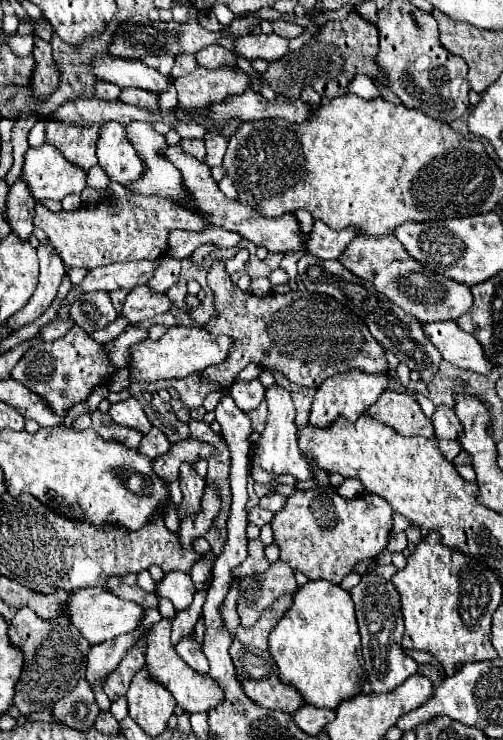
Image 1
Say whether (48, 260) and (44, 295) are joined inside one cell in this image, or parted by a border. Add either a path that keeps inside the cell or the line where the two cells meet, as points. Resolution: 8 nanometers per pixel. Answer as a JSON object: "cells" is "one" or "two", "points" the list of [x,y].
{"cells":"one","points":[[44,270]]}

